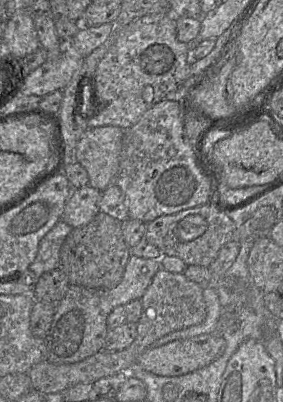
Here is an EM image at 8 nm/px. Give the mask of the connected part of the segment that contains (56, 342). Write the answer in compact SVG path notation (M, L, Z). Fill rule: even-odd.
M129 257L120 283L111 289L91 289L79 285L69 285L60 302L55 305L52 325L45 336L45 360L55 364L80 362L104 349L108 333L107 318L117 306L142 298L160 269L159 260Z

